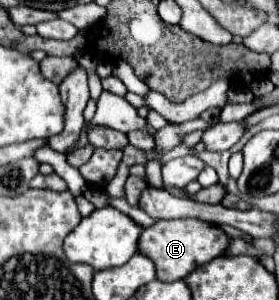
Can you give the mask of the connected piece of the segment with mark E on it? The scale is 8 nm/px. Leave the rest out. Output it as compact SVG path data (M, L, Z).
M162 219L142 231L138 247L140 253L148 255L156 263L158 279L176 281L184 279L190 271L208 263L210 259L220 257L230 247L230 237L220 227L202 223L198 219Z

